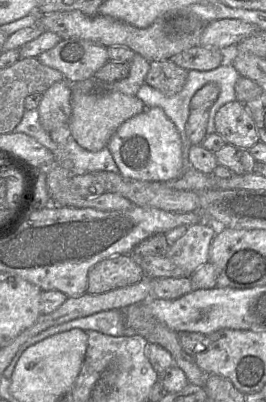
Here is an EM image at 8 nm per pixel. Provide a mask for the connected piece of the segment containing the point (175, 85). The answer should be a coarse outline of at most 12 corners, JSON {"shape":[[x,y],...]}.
{"shape":[[171,60],[150,62],[145,84],[180,92],[188,72]]}

